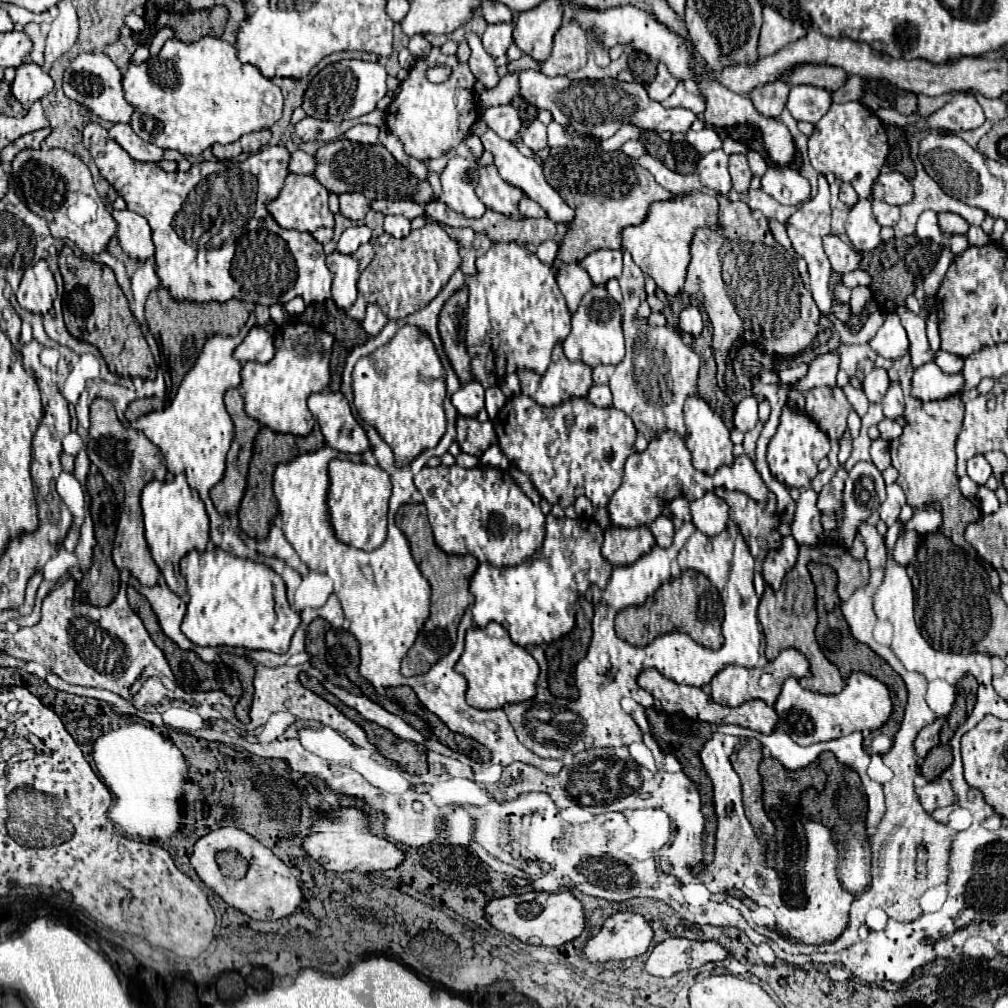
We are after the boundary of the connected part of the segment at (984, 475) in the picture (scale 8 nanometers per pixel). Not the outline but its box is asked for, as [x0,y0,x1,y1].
[967,456,993,484]

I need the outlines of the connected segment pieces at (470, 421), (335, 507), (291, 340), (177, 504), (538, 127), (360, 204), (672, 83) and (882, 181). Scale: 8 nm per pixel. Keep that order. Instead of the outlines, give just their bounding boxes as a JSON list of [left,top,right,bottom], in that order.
[[457,418,497,456],[329,460,391,550],[241,322,329,436],[141,476,209,594],[523,120,547,152],[339,192,369,220],[647,64,677,102],[871,172,913,206]]

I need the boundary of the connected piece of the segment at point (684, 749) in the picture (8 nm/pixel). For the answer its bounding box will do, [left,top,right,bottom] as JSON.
[647,708,717,864]

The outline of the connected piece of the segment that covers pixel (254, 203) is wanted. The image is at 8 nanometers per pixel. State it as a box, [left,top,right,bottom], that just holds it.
[83,128,333,304]

